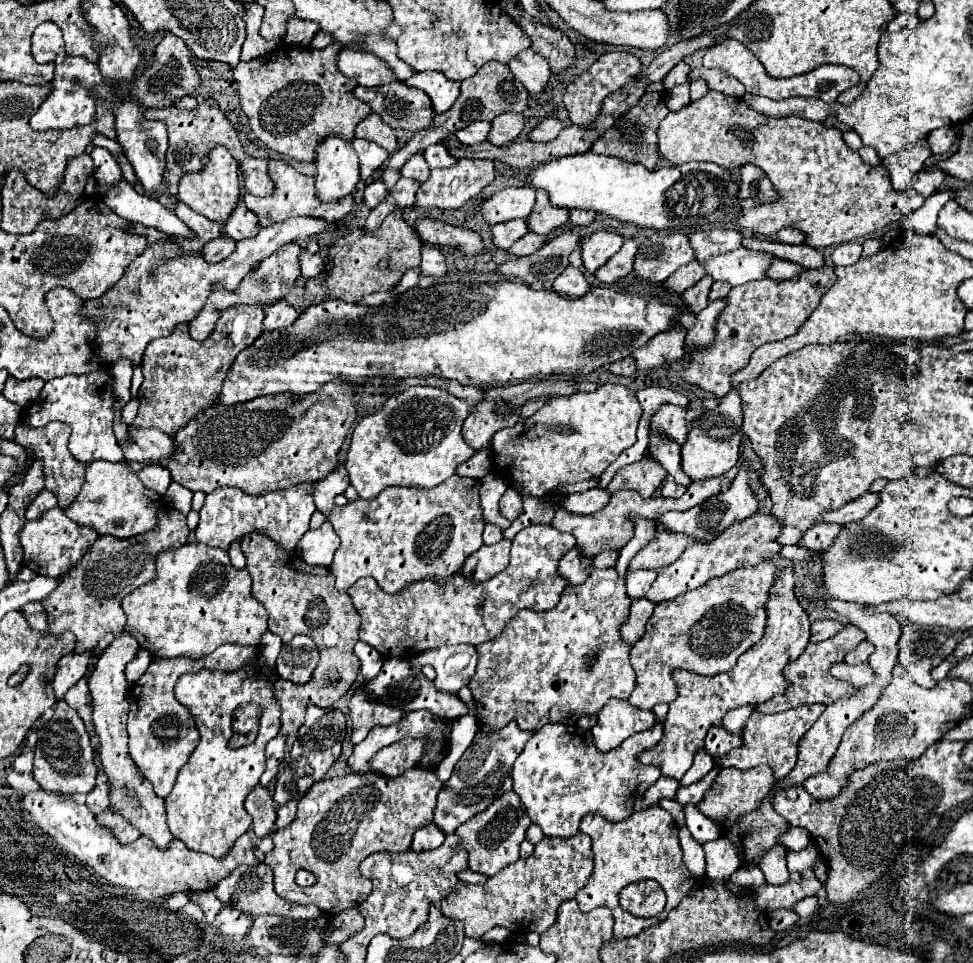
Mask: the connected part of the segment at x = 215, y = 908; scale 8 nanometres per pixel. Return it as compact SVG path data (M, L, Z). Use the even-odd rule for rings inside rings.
M198 891L198 893L190 893L190 901L196 901L202 909L204 909L204 913L206 913L206 921L208 923L212 923L214 921L214 917L220 913L220 909L224 907L222 903L220 903L220 899L216 899L214 897L214 893L212 891Z

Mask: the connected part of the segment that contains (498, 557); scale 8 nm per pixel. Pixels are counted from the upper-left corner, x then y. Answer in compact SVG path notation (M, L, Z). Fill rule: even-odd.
M502 539L496 545L482 545L476 553L472 553L464 561L464 567L460 567L460 573L474 583L492 579L494 575L504 571L504 567L508 565L510 545L512 543L508 539Z

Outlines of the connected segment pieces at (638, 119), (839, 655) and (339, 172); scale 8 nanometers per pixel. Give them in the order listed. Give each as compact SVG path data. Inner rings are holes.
M646 93L638 101L638 105L634 105L624 117L620 117L616 121L616 125L612 129L608 129L602 137L598 137L598 141L592 145L592 151L598 155L612 155L612 157L618 157L624 161L640 163L644 167L650 167L650 171L652 171L656 167L656 161L658 161L656 129L658 129L658 123L666 115L668 115L666 97L662 93Z
M844 625L832 639L820 641L820 643L808 643L808 647L804 649L804 653L800 655L800 659L796 659L794 663L788 663L788 667L784 667L784 677L788 679L788 691L784 691L784 695L772 697L770 701L762 703L756 711L760 713L778 713L778 711L786 711L798 705L806 705L806 703L824 703L830 705L836 699L844 697L844 695L852 695L854 687L850 683L844 683L840 679L834 679L828 671L828 667L832 667L834 663L844 661L844 655L848 651L852 651L860 641L864 641L866 635L864 631L860 631L854 625Z
M328 135L316 147L316 189L318 197L328 203L352 193L360 181L358 155L352 151L350 141Z

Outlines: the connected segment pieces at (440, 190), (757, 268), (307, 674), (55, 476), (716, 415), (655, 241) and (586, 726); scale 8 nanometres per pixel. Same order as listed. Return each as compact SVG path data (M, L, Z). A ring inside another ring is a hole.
M460 159L456 167L432 169L430 179L424 181L416 193L418 207L440 207L440 209L460 209L466 201L476 197L494 179L494 163L488 159Z
M736 249L730 251L728 255L716 255L716 259L700 261L704 267L706 275L712 277L714 281L724 281L734 285L742 285L748 281L764 279L766 267L772 261L772 255L760 253L760 251L750 251L750 249Z
M296 635L292 643L282 647L276 661L276 671L282 679L292 683L308 683L318 661L316 643L306 635Z
M22 419L20 425L16 427L16 443L20 443L22 447L30 447L36 453L36 459L44 461L46 489L56 495L60 509L68 509L72 499L76 499L76 495L80 493L80 487L84 483L84 469L86 469L84 463L76 461L70 455L70 451L68 451L68 437L70 437L70 427L60 423L60 421L52 421L52 423L44 425L44 427L30 429L30 427L26 427L26 423Z
M728 393L720 399L714 411L704 411L690 423L686 443L682 445L682 469L692 481L724 475L738 463L742 441L742 403L738 393Z
M654 233L640 243L632 273L638 281L662 283L678 267L694 261L688 237L682 233Z
M610 699L604 705L604 709L598 712L598 720L595 716L584 716L577 721L577 726L583 730L591 730L594 745L602 753L606 753L620 747L620 743L630 735L650 729L656 723L656 719L664 723L666 711L666 703L656 705L652 711L642 711L632 707L628 701Z

